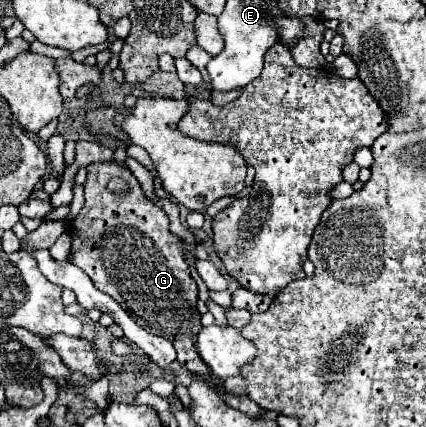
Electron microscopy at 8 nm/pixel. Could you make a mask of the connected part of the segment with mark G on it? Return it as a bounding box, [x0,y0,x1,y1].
[68,160,210,376]

